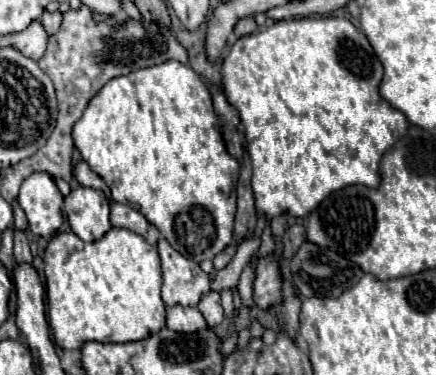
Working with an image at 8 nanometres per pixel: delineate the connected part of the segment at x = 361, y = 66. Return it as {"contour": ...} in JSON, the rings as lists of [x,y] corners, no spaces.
{"contour":[[[306,17],[306,19],[282,19],[282,21],[274,21],[268,27],[260,29],[258,33],[250,33],[244,35],[240,39],[234,41],[234,45],[230,47],[228,55],[224,57],[222,63],[222,73],[224,73],[224,91],[226,97],[236,105],[238,113],[240,113],[240,127],[242,133],[246,137],[246,151],[252,159],[252,191],[254,191],[254,199],[256,199],[256,209],[262,211],[266,215],[267,226],[261,235],[261,244],[259,246],[259,257],[265,257],[276,251],[274,240],[271,236],[270,219],[286,213],[292,217],[306,217],[326,195],[330,195],[332,191],[338,191],[346,185],[368,185],[368,187],[376,187],[380,183],[380,175],[378,175],[378,163],[380,157],[398,141],[400,137],[400,129],[408,127],[408,121],[404,117],[404,113],[400,113],[398,109],[394,109],[386,99],[380,97],[378,93],[378,85],[382,79],[382,65],[376,59],[366,35],[354,27],[354,23],[346,17]]]}

